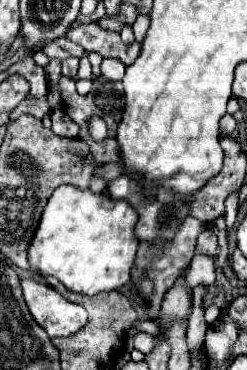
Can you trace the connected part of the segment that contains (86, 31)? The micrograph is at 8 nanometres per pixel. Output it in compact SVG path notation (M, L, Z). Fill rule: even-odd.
M75 24L67 36L71 42L85 48L85 52L99 52L103 58L119 58L125 66L139 56L139 42L123 44L117 32L103 30L99 24Z

